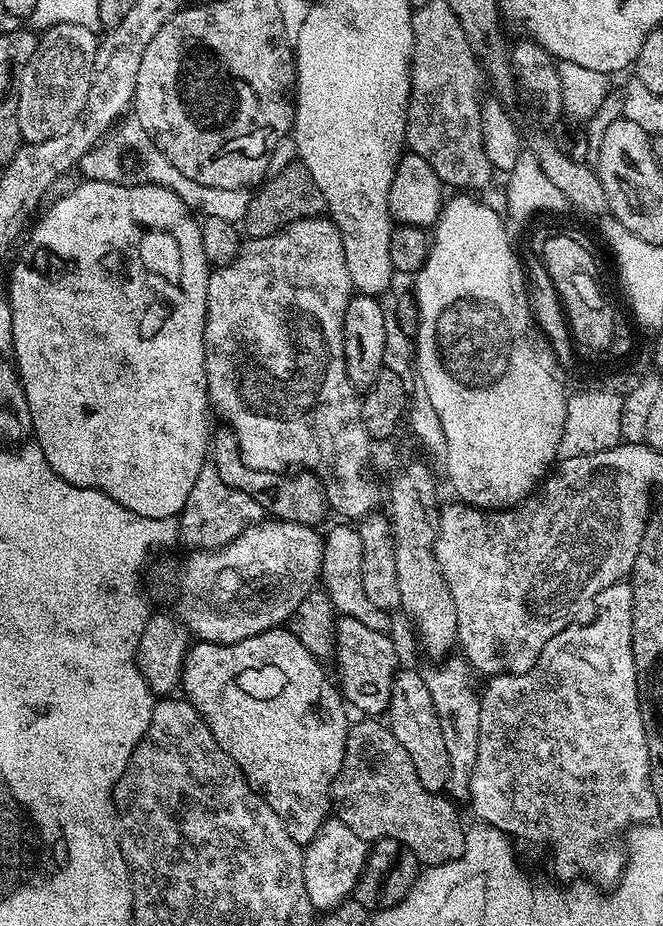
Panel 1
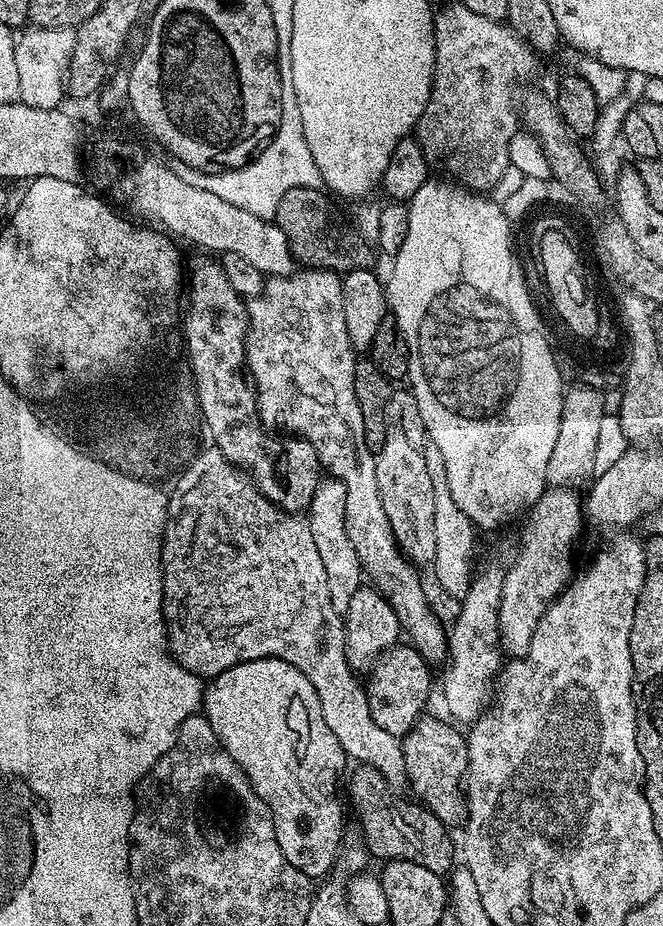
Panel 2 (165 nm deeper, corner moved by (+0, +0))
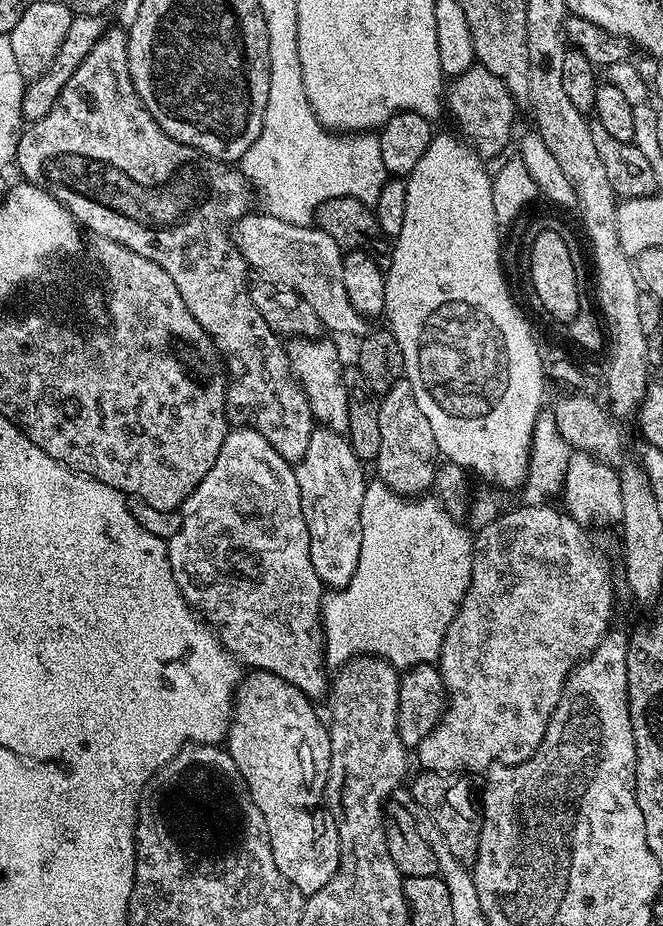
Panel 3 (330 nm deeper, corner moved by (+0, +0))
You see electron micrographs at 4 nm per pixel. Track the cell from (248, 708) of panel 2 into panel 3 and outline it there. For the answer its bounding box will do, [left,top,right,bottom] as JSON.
[226,670,340,894]

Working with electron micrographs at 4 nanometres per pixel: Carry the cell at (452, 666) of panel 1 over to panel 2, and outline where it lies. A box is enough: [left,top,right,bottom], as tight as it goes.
[244,266,448,665]

